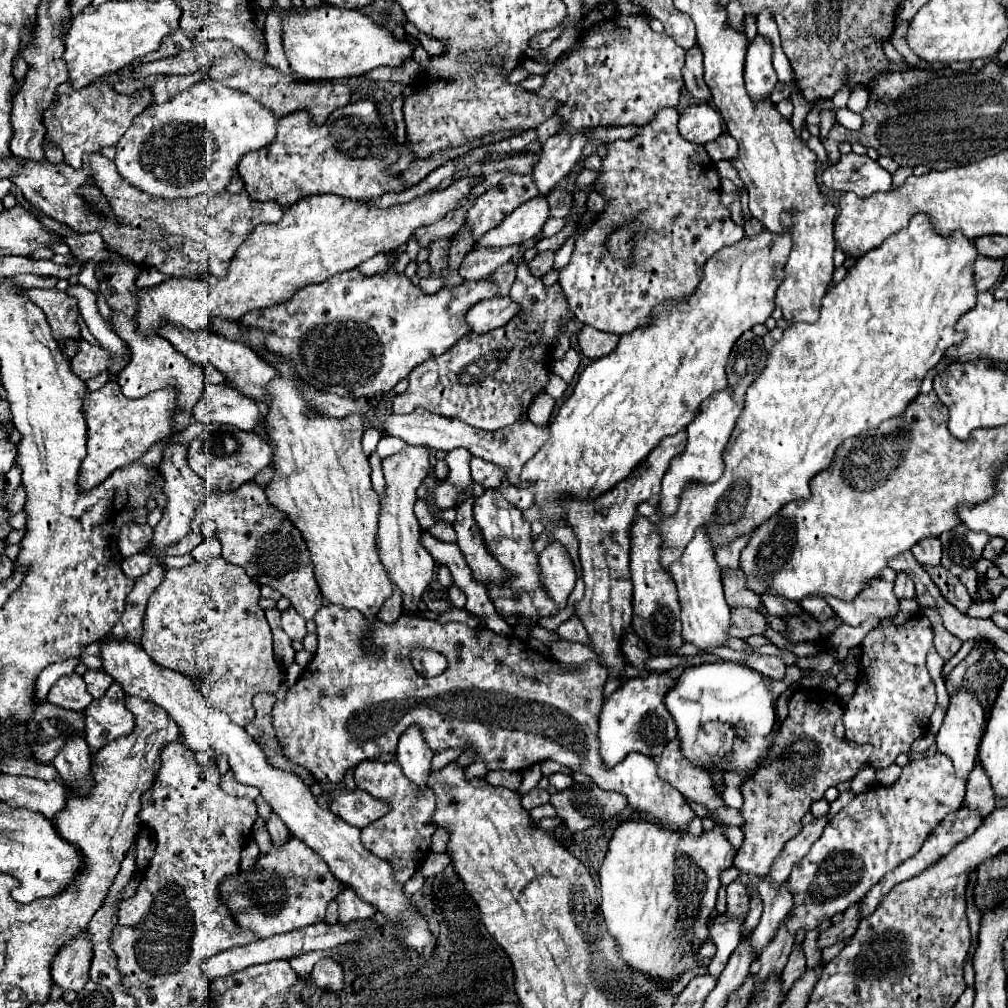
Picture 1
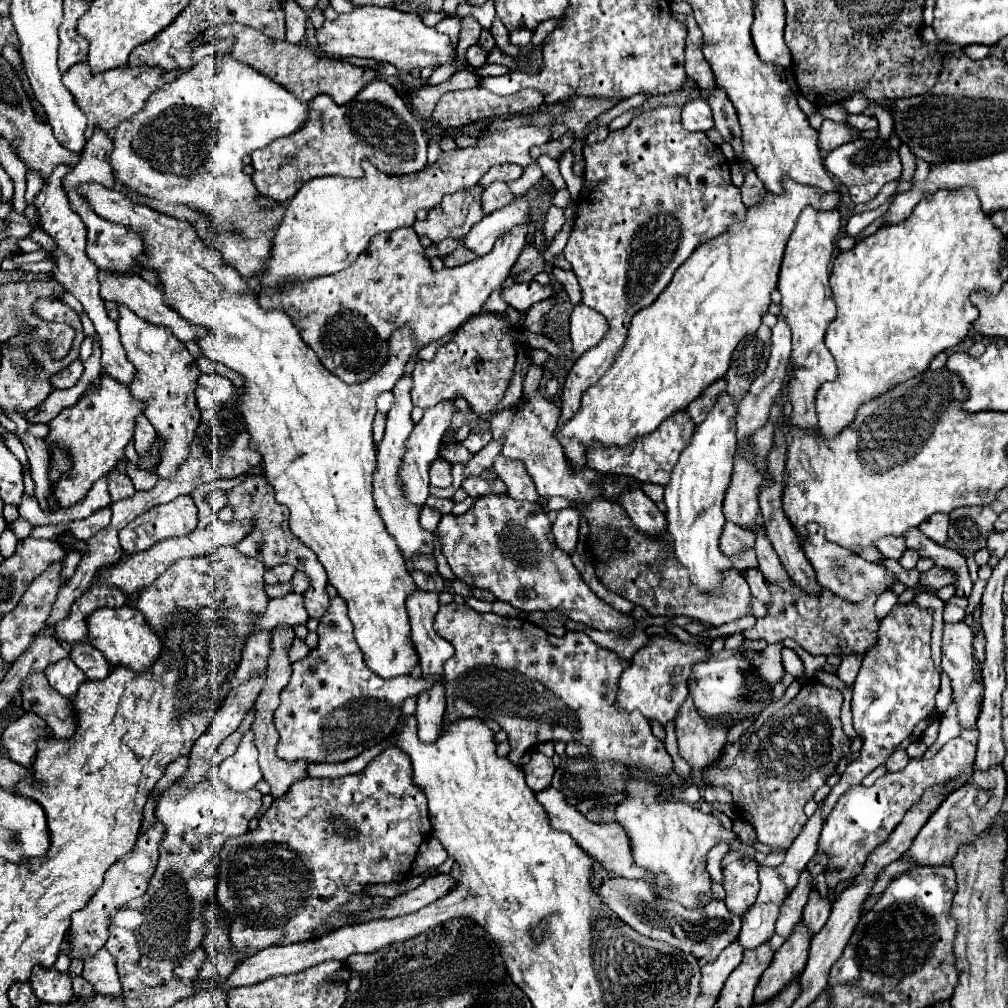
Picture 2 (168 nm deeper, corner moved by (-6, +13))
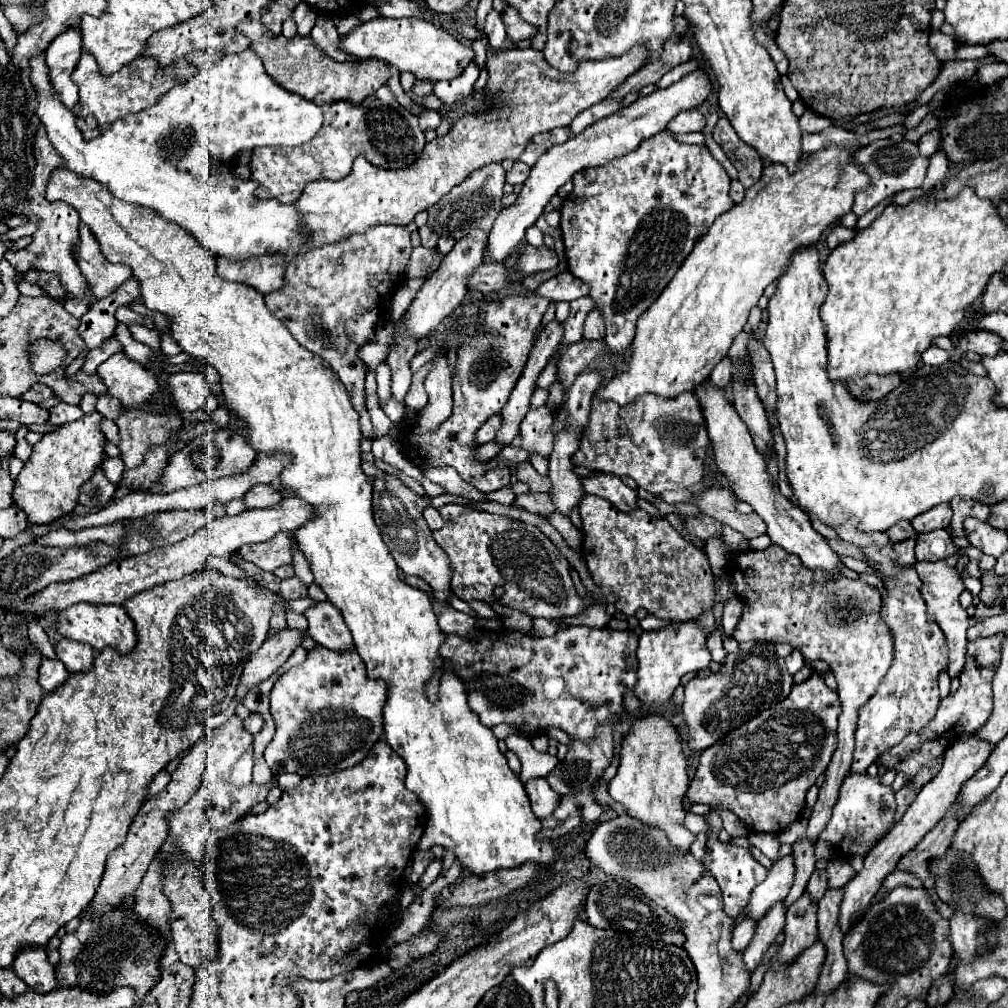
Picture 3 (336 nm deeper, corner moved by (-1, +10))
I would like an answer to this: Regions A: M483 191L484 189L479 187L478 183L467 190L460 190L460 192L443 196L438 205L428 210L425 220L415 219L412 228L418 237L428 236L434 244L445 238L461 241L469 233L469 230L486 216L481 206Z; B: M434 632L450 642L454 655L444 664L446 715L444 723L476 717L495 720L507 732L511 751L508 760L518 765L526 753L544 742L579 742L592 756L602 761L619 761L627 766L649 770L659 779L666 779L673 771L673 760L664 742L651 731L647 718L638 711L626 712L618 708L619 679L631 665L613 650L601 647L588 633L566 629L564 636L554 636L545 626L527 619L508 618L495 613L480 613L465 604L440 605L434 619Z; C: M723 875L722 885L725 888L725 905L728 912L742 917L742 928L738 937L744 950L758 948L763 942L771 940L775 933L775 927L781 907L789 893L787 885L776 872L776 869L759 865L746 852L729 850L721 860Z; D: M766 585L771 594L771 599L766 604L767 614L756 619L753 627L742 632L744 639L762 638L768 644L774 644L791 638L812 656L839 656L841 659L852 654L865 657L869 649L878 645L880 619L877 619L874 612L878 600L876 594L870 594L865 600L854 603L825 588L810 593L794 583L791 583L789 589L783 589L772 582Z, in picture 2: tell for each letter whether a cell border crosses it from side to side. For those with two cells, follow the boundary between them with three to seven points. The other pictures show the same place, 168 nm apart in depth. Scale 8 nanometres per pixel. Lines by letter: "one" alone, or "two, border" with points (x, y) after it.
A: one
B: one
C: two, border (760, 865), (757, 869), (758, 892), (754, 901), (742, 916)
D: one

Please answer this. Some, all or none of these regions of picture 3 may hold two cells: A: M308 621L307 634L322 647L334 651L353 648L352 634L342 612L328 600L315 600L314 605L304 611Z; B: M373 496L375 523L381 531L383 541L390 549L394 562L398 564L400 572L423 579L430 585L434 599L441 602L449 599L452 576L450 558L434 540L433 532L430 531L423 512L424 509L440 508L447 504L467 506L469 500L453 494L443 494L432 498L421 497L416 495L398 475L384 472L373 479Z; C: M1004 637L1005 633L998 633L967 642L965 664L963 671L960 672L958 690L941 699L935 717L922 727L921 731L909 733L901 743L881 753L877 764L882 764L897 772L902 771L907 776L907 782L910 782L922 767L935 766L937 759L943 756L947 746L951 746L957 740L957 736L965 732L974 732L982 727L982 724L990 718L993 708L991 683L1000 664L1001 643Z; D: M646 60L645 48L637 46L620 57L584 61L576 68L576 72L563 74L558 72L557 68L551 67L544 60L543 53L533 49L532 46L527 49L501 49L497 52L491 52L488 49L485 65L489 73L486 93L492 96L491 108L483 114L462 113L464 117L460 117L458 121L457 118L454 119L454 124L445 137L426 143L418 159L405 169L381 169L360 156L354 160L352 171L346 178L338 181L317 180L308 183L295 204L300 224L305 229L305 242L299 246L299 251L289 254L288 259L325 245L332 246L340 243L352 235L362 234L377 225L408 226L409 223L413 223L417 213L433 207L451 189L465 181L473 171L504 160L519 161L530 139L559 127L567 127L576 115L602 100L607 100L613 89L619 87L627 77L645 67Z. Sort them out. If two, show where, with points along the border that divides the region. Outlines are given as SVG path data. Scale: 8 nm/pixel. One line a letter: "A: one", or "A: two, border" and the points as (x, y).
A: one
B: one
C: one
D: one

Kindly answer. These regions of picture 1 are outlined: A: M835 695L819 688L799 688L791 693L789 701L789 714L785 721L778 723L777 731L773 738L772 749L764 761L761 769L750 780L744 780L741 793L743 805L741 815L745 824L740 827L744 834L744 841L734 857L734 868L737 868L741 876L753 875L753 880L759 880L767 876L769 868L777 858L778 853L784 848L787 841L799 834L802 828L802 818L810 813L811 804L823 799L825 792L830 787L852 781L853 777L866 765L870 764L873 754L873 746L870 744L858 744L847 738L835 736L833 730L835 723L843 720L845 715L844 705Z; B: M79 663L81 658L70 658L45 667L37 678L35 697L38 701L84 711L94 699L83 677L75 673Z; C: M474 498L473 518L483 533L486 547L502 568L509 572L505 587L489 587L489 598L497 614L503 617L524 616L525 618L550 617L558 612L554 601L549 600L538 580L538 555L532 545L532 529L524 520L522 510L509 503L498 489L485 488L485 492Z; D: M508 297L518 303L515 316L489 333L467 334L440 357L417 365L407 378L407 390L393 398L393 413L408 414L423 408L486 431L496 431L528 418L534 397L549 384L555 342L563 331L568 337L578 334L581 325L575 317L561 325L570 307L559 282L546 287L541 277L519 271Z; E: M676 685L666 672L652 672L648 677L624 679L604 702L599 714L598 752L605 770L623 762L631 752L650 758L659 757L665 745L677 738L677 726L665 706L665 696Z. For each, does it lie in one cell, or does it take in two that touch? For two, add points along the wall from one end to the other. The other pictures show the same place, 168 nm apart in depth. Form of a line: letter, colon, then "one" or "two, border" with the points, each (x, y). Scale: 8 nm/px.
A: one
B: two, border (74, 672), (64, 674), (50, 687), (45, 695), (46, 701)
C: one
D: one
E: one

